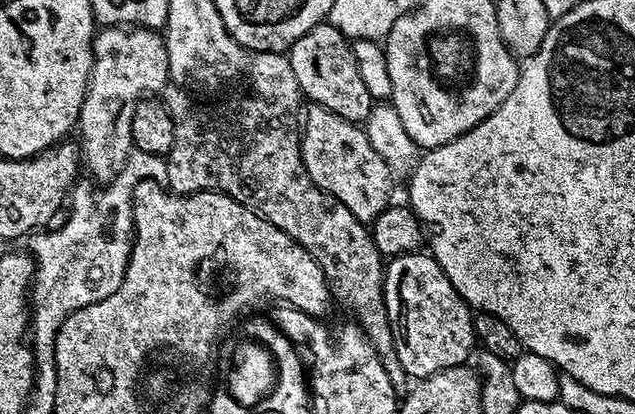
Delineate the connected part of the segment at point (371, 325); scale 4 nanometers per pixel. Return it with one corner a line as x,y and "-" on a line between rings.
285,52
281,53
254,53
248,61
248,74
250,73
250,94
242,97
239,101
222,101
219,105
201,105
198,101
193,101
189,97
187,90
182,87
174,87
165,94
164,102
167,111
170,112
172,123
174,124
174,138
169,153
164,157
167,165
167,179
165,184
169,186
175,193
201,193
203,191
214,191
226,193
233,201
239,201
241,205
246,205
253,213
259,213
265,221
271,221
276,227
280,227
280,231
284,231
293,241
300,243
300,247
304,247
304,251
308,251
308,255
312,255
312,259
316,259
316,263
320,263
320,271
324,271
324,275
330,284
330,296
335,302
338,301
347,309
348,312
354,313
353,320
362,328
364,335
368,339
368,343
372,343
372,347
378,353
380,363
384,363
384,371
388,371
388,379
392,379
392,387
395,393
402,395
407,392
408,378
404,367
400,367
400,359
396,355
396,343
394,342
395,329
388,323
388,307
384,307
384,258
382,252
376,247
376,243
370,238
369,228
356,217
352,215
344,204
333,197
332,194
326,193
320,189
309,178
308,171
305,170
304,163
301,159
301,132
300,132
300,110
304,105
302,88
300,83
296,83
296,71
292,71
292,63
289,56

